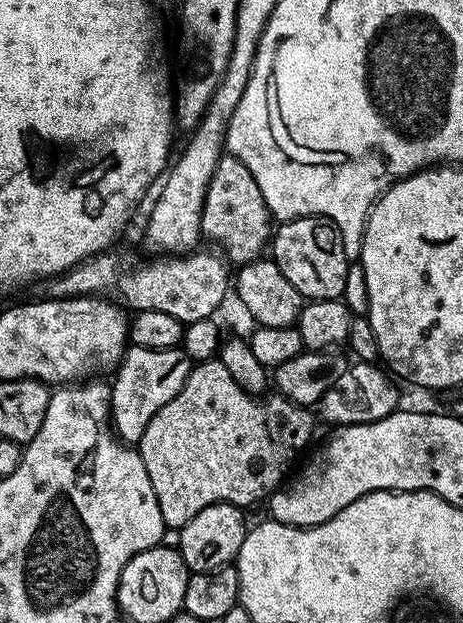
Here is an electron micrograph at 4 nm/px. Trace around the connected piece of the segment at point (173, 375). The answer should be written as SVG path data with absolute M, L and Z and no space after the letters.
M127 346L122 362L113 372L110 388L110 421L114 434L123 443L136 445L140 437L144 437L148 421L152 421L154 414L180 393L184 381L188 381L191 366L192 360L178 347L153 351Z

